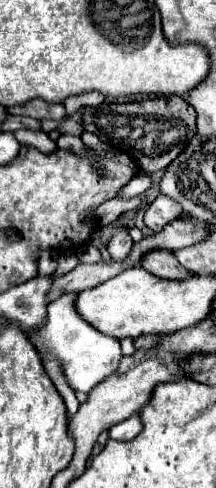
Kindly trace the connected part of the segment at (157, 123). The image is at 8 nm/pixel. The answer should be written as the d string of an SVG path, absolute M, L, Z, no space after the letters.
M153 97L135 103L103 103L99 107L83 107L81 127L97 135L103 143L125 151L137 161L141 171L155 173L165 169L197 133L195 109L181 97Z

